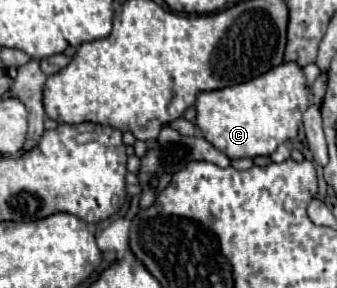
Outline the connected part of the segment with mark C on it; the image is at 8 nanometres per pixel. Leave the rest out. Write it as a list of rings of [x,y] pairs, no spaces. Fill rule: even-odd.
[[[291,61],[233,87],[205,91],[197,97],[197,127],[203,137],[229,159],[271,155],[281,143],[295,139],[303,123],[303,113],[311,107],[311,87],[303,69]]]

